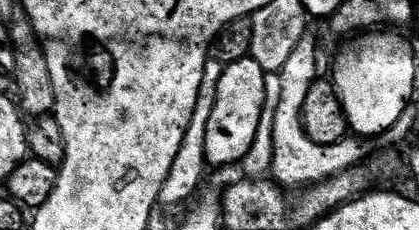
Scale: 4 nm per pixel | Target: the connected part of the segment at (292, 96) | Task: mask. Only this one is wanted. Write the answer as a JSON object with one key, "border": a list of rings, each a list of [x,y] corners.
{"border":[[[307,36],[301,40],[279,73],[266,73],[266,104],[263,105],[261,123],[250,152],[240,163],[241,169],[245,170],[249,179],[258,180],[265,177],[265,173],[272,166],[271,177],[281,187],[303,188],[314,182],[332,178],[335,174],[341,174],[343,170],[350,170],[365,161],[363,158],[367,156],[368,150],[364,147],[367,145],[363,141],[345,140],[323,146],[314,144],[314,140],[306,136],[300,109],[306,100],[306,92],[310,92],[312,85],[318,81],[316,66],[325,71],[330,64],[329,58],[322,54],[316,58],[316,42],[312,38]]]}

